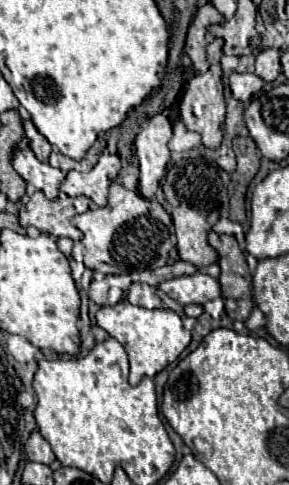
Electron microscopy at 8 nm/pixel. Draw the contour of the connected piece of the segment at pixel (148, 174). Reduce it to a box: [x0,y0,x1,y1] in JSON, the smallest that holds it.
[134,115,172,199]

